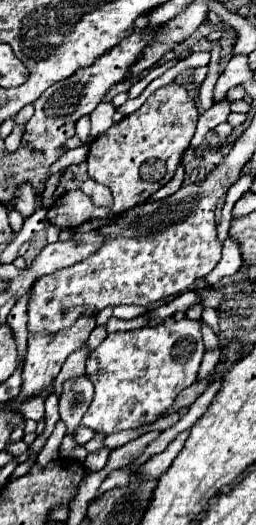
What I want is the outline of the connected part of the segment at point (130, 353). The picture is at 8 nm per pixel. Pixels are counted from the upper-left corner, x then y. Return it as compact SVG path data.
M167 318L163 320L163 324L157 324L157 326L145 326L145 328L129 330L129 332L109 334L87 358L87 376L95 384L95 398L87 414L83 416L81 424L105 436L113 432L153 424L173 406L173 400L177 398L177 394L197 380L203 354L205 354L205 346L201 340L199 320Z

